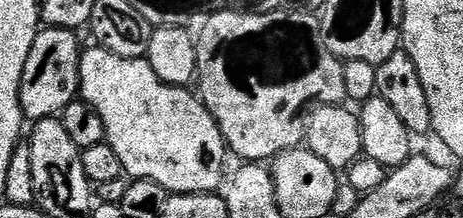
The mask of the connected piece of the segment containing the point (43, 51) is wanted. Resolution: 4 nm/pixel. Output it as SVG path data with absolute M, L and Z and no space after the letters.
M46 27L34 38L28 61L24 61L24 73L20 81L20 105L27 120L53 119L61 116L66 106L79 98L80 57L83 48L68 27Z

